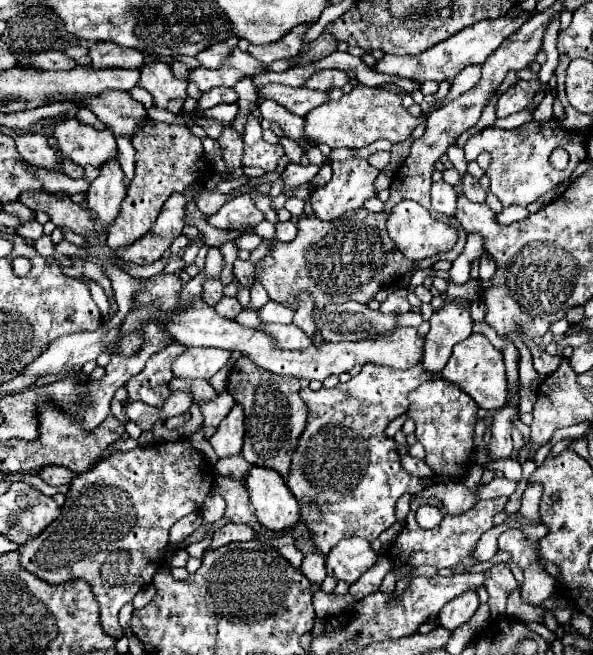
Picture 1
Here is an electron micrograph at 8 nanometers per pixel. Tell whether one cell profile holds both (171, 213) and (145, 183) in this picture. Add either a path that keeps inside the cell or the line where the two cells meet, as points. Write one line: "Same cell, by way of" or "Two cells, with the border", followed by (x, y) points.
Two cells, with the border (116, 254), (120, 250), (128, 249), (134, 242), (148, 234), (156, 223), (160, 210), (164, 207), (164, 202), (172, 194), (184, 193)

